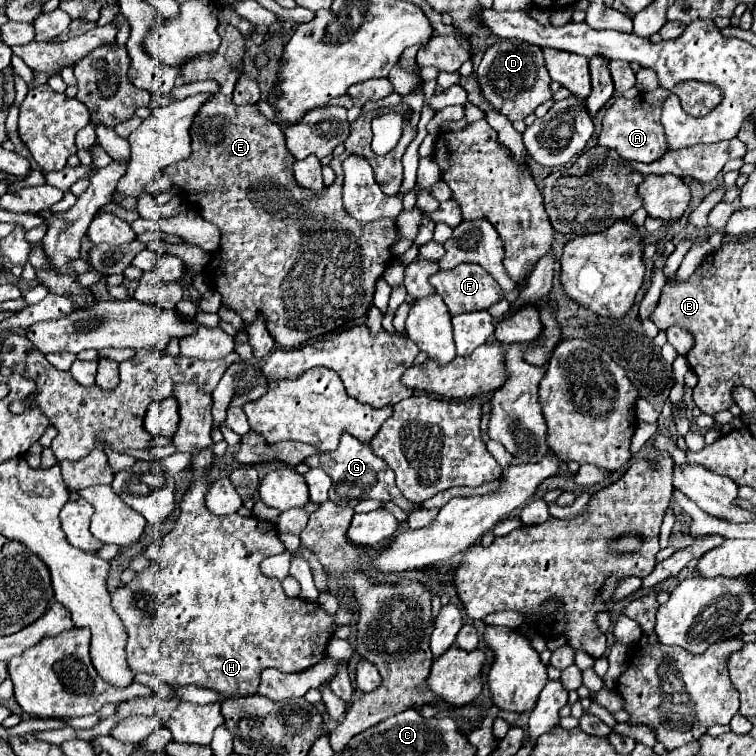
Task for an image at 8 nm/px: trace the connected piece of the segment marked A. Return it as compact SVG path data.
M660 87L654 93L642 93L640 99L638 97L636 99L618 97L606 109L606 115L602 119L602 131L598 135L598 145L616 149L620 153L620 157L628 159L628 161L652 163L652 161L660 159L668 149L668 143L664 139L664 129L660 123L660 107L666 97L668 97L668 91L664 91Z

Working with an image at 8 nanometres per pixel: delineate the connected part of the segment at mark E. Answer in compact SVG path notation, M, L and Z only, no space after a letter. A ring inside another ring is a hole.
M220 25L222 43L214 55L200 55L198 59L188 61L182 67L184 81L202 81L216 79L220 83L220 93L216 93L196 115L190 135L192 135L192 155L186 161L178 161L166 167L170 181L182 187L186 201L198 205L198 211L204 219L218 225L222 239L218 251L212 253L204 275L212 283L212 287L222 295L222 303L234 309L246 325L250 325L258 313L266 317L268 331L282 347L298 347L304 341L330 333L344 323L360 319L372 307L374 283L382 277L384 269L390 265L392 255L390 247L400 239L395 219L378 219L371 224L362 225L352 219L342 205L342 161L350 155L362 155L371 162L374 177L386 195L396 195L402 185L402 155L410 141L416 137L416 129L410 123L404 125L404 135L394 147L394 151L386 155L376 155L370 149L372 129L370 121L380 111L370 111L360 115L350 125L350 135L344 141L346 151L332 159L332 169L336 173L336 181L332 187L326 187L320 195L310 195L306 189L296 185L294 179L294 157L286 149L284 133L278 123L266 119L256 105L234 105L232 91L238 79L238 73L232 67L242 65L244 57L244 35L232 25Z

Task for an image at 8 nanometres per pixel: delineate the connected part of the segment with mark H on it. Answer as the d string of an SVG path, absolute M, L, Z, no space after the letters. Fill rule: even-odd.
M178 385L174 397L180 403L180 423L172 443L176 451L192 455L192 483L180 501L180 517L176 519L174 529L146 549L144 555L148 557L150 567L136 573L128 585L112 591L112 609L118 613L128 633L126 659L132 671L156 675L160 681L174 687L196 685L210 689L220 693L224 701L252 697L258 691L262 669L276 667L284 673L294 673L318 663L324 657L326 643L334 631L332 627L348 625L352 615L346 607L340 607L338 613L330 617L318 603L314 607L298 597L288 597L278 579L266 577L260 571L262 559L286 551L274 523L256 517L240 517L238 513L218 517L208 511L204 497L212 483L210 471L214 461L214 443L210 437L212 397L196 385Z

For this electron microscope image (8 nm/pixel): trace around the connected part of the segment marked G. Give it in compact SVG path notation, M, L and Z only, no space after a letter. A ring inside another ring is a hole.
M344 433L344 437L340 437L336 451L310 455L310 459L306 459L304 463L308 467L320 467L330 475L330 479L332 479L330 501L334 501L336 505L354 507L360 499L378 499L378 501L392 501L394 505L398 505L402 511L408 511L408 513L414 513L420 509L420 505L410 503L408 499L404 499L400 495L398 487L394 485L394 475L388 473L390 467L380 457L376 457L366 443L356 441L348 433Z

